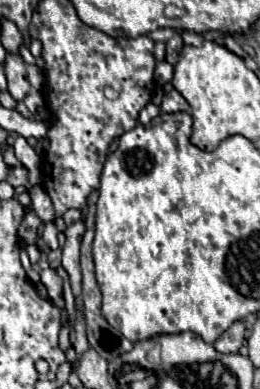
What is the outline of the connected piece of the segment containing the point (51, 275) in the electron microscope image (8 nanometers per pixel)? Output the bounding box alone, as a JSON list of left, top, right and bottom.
[41,268,65,308]

